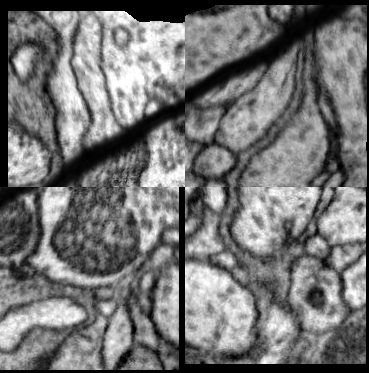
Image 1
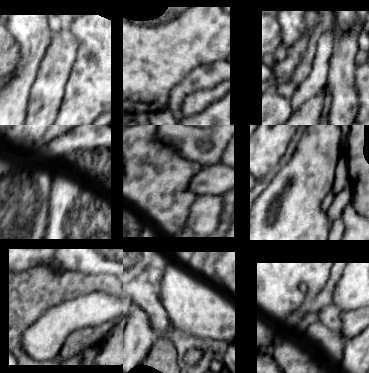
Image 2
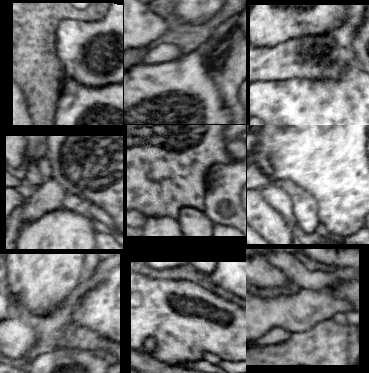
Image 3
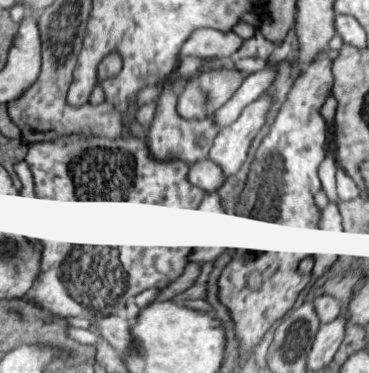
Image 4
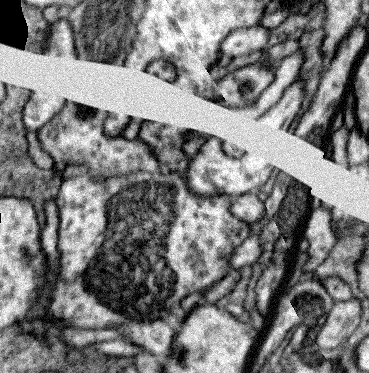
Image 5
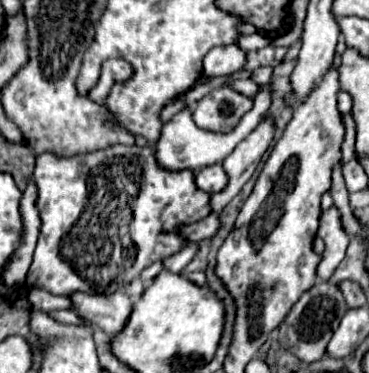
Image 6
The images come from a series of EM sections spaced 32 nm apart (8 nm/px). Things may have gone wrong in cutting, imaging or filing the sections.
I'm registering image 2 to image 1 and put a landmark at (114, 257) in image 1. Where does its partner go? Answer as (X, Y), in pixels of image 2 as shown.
(124, 260)

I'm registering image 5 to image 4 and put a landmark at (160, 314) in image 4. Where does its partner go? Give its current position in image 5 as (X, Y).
(209, 321)

